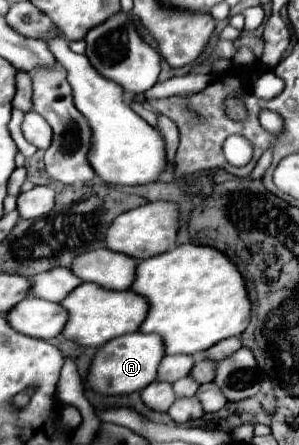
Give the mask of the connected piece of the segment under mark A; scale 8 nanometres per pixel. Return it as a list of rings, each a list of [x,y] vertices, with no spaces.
[[[132,332],[112,338],[94,354],[86,376],[86,388],[102,396],[124,396],[142,390],[144,386],[156,380],[156,368],[162,356],[164,356],[164,346],[158,334]]]

